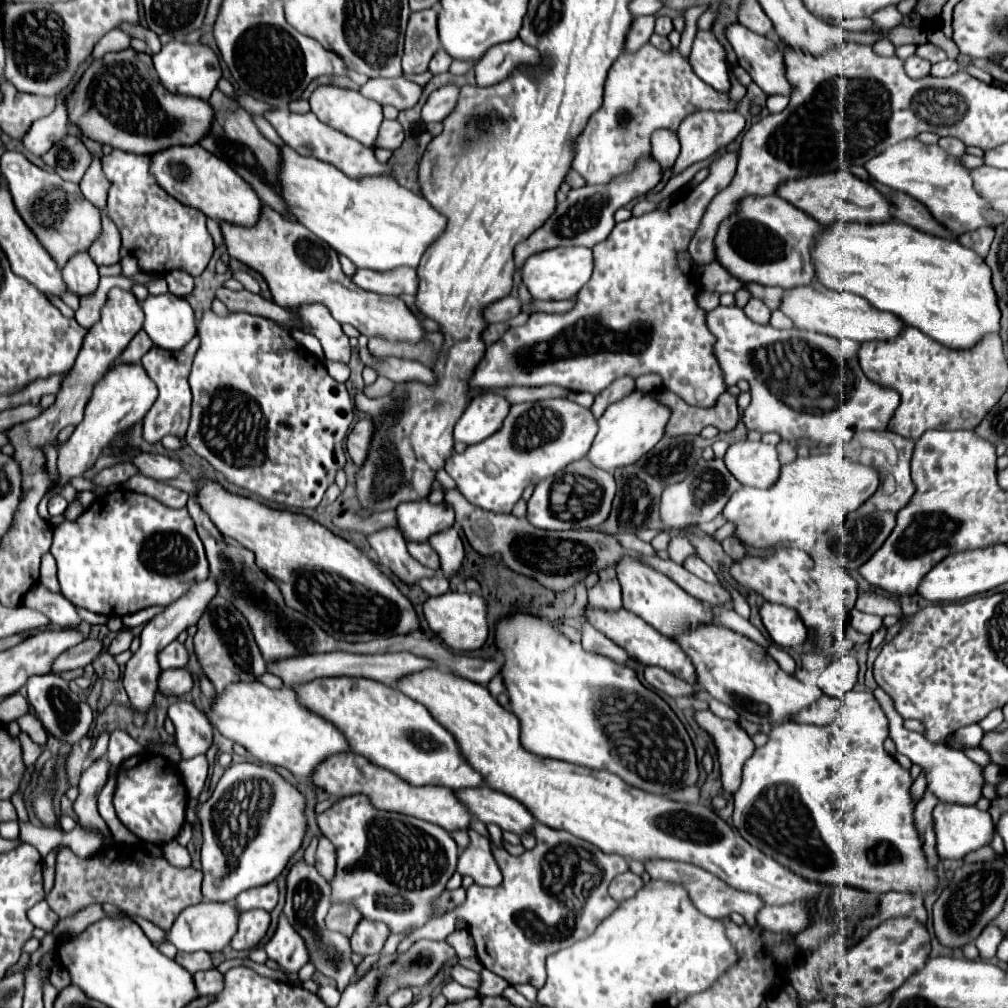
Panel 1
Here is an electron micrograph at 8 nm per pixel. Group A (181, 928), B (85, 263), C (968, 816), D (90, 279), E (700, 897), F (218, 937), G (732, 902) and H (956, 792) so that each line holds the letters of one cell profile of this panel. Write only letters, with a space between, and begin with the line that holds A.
A F
B D
C
E G
H

